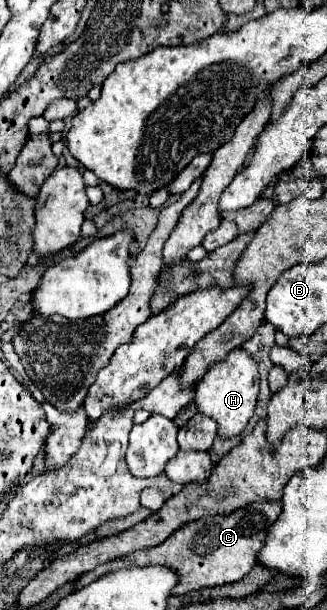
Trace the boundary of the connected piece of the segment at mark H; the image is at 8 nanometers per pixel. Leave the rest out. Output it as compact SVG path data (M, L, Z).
M237 347L233 349L223 361L213 363L209 371L203 375L203 379L197 383L195 391L195 403L197 409L205 415L211 415L219 423L219 435L221 437L233 437L243 431L247 421L253 417L257 393L259 393L259 369L255 359L249 351Z

